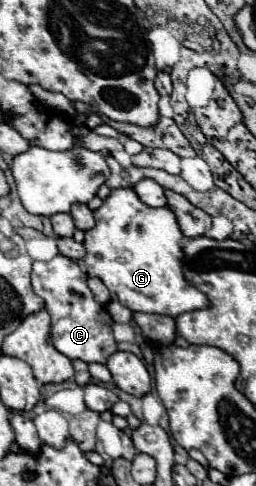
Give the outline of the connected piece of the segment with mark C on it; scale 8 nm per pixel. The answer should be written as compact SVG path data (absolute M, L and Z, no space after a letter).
M55 256L49 262L35 262L33 272L31 272L31 284L33 284L33 292L45 300L45 308L51 314L51 340L53 340L53 346L61 354L65 354L71 360L83 360L87 364L91 364L91 362L105 364L107 358L113 352L117 352L117 342L115 342L113 330L111 330L113 320L111 320L107 308L103 308L101 304L95 302L91 290L87 286L87 276L75 260L69 260L65 256Z

